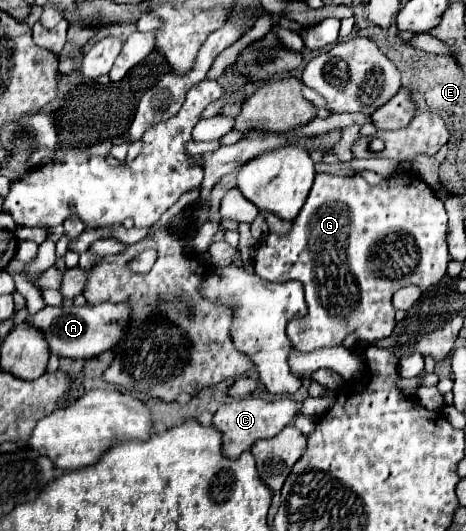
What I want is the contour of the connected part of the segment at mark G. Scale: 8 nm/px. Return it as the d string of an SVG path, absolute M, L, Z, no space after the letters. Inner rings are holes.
M415 173L403 177L389 177L379 185L369 185L361 175L337 177L317 175L311 193L299 211L289 235L267 235L257 249L255 273L271 283L299 281L305 287L305 301L309 315L289 323L289 339L293 347L309 353L323 347L339 347L345 337L355 333L363 343L377 343L389 337L395 329L395 311L391 297L397 289L417 285L427 289L439 283L447 271L447 213L443 201L435 197L433 189Z

